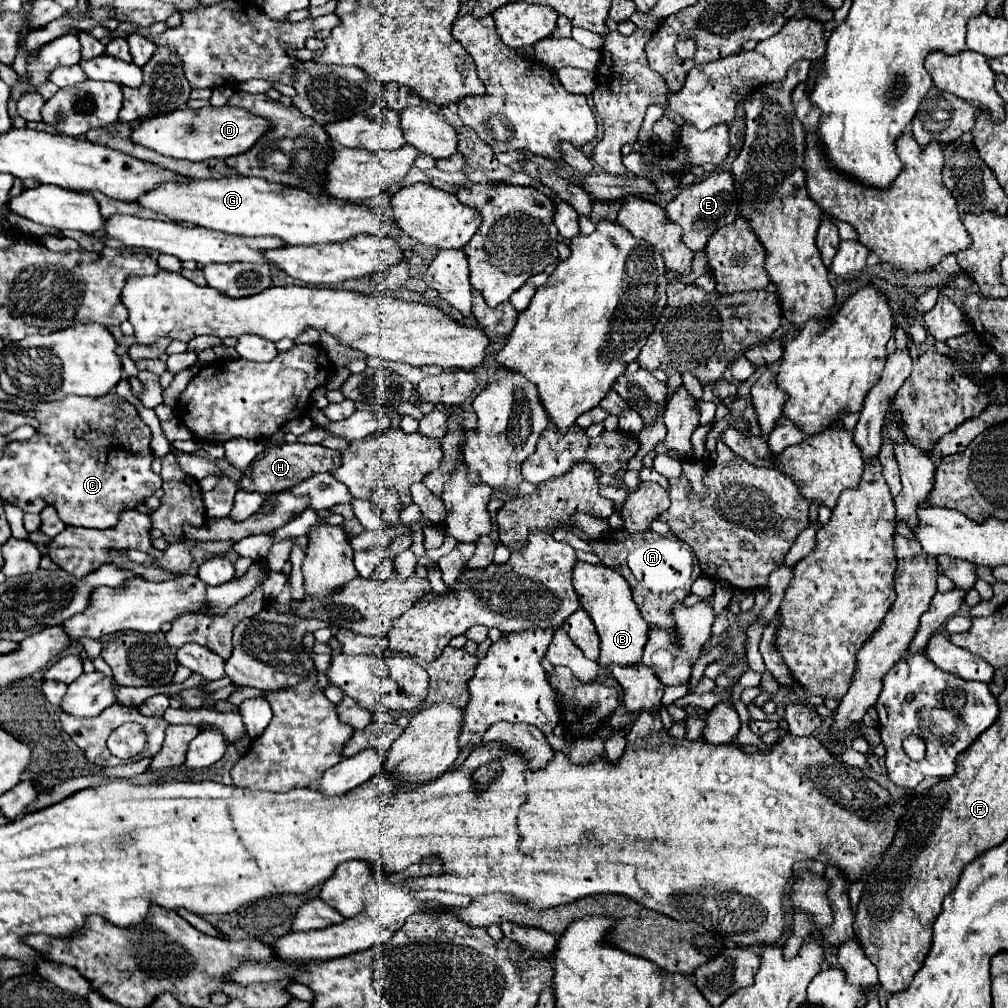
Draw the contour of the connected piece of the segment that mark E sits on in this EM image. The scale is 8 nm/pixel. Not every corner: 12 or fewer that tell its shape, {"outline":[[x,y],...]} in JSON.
{"outline":[[713,171],[671,199],[667,217],[683,243],[703,251],[735,221],[729,171]]}

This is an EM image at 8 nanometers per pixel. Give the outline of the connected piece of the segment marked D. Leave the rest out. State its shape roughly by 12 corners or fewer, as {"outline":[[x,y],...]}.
{"outline":[[237,107],[143,117],[131,141],[205,161],[245,153],[269,123]]}

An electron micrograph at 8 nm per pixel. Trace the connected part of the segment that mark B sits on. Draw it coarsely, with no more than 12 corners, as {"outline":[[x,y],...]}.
{"outline":[[579,561],[573,587],[601,665],[641,661],[647,631],[629,583]]}

